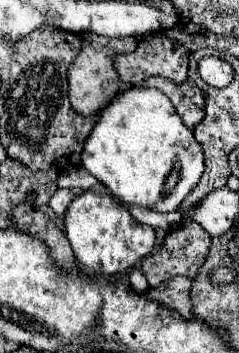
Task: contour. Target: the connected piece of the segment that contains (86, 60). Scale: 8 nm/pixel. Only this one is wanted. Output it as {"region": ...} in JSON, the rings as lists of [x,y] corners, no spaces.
{"region":[[[82,33],[80,41],[82,41],[82,49],[68,69],[70,107],[78,115],[96,115],[96,111],[102,109],[120,91],[120,79],[118,79],[118,73],[112,67],[114,55],[134,51],[136,39],[134,37],[114,37],[114,39],[110,39],[110,37],[100,37],[96,33]]]}

